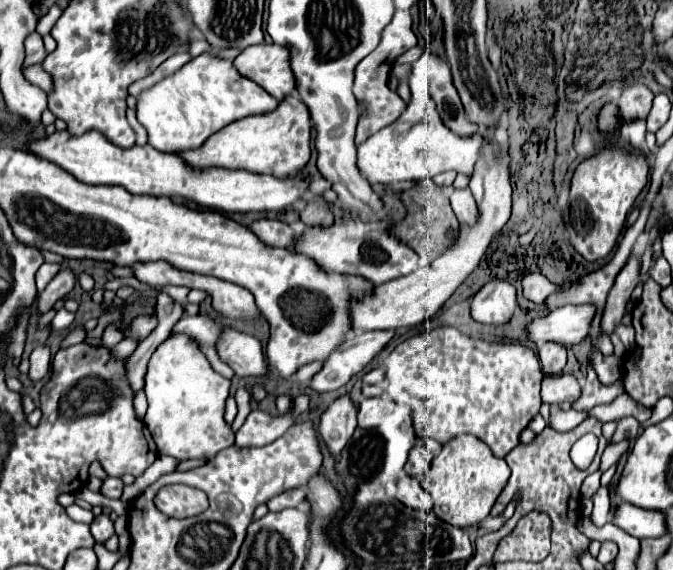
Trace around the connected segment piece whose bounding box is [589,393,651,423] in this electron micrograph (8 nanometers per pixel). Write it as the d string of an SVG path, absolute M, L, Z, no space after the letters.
M621 393L619 397L615 397L611 403L603 403L593 407L591 417L597 417L599 421L619 421L623 417L635 417L639 423L645 423L651 417L651 409L641 405L639 401L635 401L631 395Z

